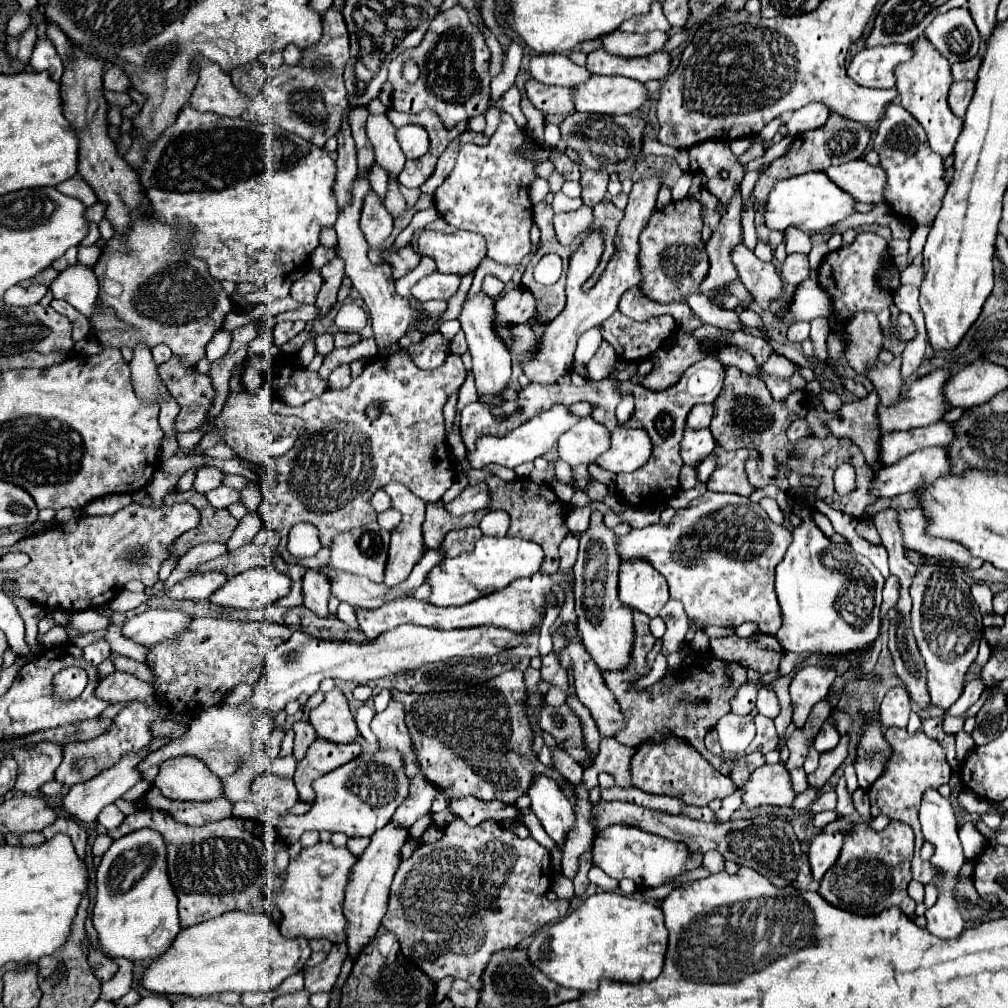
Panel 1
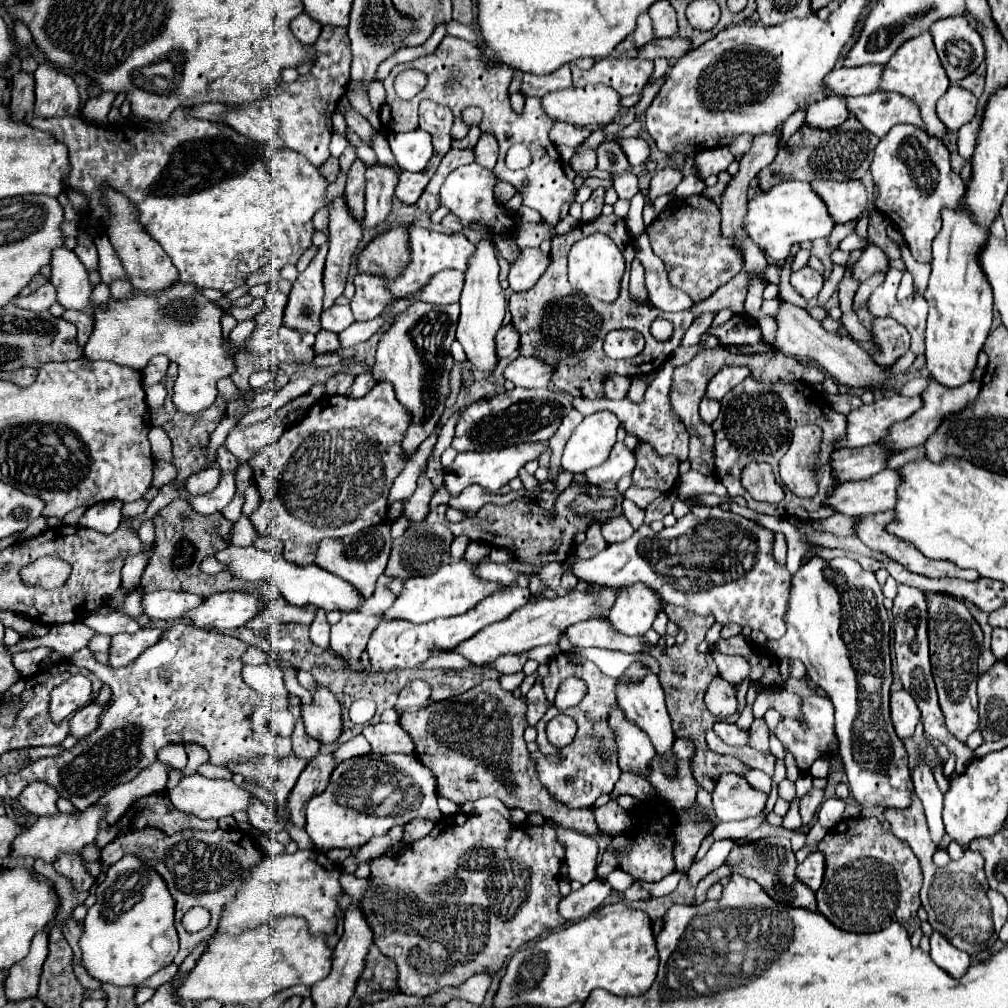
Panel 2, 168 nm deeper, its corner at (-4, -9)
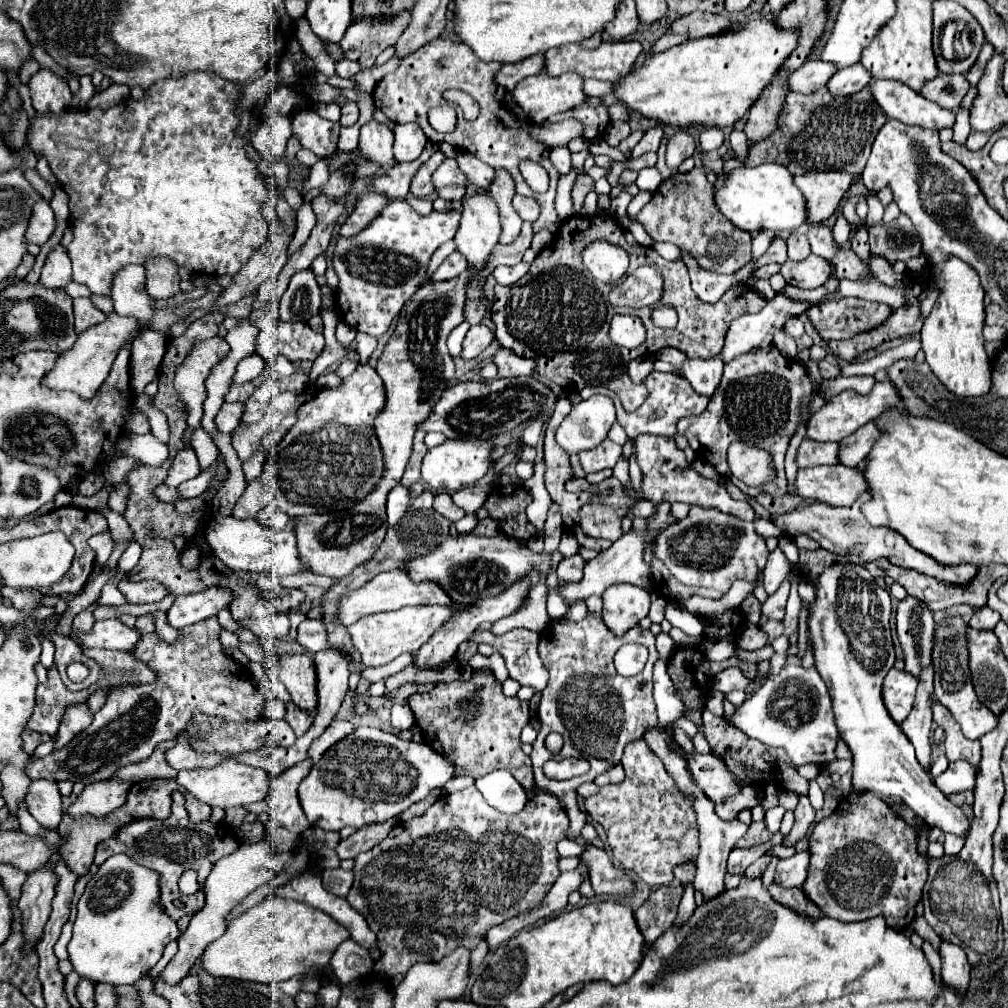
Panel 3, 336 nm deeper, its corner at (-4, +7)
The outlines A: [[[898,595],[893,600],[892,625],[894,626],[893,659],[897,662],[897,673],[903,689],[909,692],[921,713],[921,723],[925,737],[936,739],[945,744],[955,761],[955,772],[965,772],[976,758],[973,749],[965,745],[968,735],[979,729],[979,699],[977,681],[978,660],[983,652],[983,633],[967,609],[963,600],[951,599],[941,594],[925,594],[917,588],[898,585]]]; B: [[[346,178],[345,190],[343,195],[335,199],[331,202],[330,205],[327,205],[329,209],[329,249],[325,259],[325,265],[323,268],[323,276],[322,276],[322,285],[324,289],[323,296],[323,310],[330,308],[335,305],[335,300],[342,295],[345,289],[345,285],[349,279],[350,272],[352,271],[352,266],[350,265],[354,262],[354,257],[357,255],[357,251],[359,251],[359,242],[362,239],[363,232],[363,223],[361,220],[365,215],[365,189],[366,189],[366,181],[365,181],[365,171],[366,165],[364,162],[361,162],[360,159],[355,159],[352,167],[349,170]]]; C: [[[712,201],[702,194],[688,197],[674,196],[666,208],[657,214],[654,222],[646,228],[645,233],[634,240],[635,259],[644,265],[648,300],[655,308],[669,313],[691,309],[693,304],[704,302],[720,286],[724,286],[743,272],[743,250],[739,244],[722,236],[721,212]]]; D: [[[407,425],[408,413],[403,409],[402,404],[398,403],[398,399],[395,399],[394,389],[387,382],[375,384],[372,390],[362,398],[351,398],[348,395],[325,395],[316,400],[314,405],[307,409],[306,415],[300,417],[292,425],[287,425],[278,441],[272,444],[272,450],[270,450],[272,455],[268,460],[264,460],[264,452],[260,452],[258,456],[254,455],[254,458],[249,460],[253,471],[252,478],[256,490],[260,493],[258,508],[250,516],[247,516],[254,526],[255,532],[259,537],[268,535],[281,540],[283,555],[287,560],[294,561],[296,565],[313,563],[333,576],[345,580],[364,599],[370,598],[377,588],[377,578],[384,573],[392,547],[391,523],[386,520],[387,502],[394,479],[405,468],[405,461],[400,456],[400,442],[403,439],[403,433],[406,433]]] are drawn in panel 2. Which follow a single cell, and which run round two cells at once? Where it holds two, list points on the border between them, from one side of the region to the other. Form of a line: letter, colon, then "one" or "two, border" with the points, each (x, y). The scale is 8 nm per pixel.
A: two, border (926, 594), (924, 599), (928, 617), (928, 653), (938, 704), (946, 728), (964, 743)
B: two, border (343, 194), (343, 200), (347, 209), (360, 221)
C: two, border (645, 232), (651, 249), (661, 259), (666, 268), (668, 281), (681, 289), (693, 303)
D: two, border (385, 521), (379, 521), (353, 534), (324, 537), (317, 543), (313, 562)

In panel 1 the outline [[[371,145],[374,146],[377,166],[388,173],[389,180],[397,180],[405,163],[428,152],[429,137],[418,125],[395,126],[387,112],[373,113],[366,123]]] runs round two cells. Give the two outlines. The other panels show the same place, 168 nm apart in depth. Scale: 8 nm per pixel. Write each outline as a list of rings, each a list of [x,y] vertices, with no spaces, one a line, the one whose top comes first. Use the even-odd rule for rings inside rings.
[[[387,112],[371,114],[366,123],[366,133],[374,146],[375,162],[388,173],[389,180],[395,181],[407,163],[400,147],[397,128],[390,121]]]
[[[418,125],[399,126],[397,136],[407,160],[418,159],[428,152],[429,137],[423,127]]]

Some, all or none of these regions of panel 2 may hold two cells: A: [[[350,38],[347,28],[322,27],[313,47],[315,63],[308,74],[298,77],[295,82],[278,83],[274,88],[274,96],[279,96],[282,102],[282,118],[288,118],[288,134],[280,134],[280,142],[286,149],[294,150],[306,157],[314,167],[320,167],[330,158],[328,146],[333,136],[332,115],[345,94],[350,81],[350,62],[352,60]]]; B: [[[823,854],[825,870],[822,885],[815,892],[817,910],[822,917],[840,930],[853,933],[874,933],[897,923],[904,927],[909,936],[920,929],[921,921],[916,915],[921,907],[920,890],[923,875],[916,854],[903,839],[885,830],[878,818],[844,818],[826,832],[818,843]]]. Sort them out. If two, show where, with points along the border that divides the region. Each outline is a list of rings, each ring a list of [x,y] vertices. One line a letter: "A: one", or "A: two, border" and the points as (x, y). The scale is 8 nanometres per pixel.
A: one
B: one

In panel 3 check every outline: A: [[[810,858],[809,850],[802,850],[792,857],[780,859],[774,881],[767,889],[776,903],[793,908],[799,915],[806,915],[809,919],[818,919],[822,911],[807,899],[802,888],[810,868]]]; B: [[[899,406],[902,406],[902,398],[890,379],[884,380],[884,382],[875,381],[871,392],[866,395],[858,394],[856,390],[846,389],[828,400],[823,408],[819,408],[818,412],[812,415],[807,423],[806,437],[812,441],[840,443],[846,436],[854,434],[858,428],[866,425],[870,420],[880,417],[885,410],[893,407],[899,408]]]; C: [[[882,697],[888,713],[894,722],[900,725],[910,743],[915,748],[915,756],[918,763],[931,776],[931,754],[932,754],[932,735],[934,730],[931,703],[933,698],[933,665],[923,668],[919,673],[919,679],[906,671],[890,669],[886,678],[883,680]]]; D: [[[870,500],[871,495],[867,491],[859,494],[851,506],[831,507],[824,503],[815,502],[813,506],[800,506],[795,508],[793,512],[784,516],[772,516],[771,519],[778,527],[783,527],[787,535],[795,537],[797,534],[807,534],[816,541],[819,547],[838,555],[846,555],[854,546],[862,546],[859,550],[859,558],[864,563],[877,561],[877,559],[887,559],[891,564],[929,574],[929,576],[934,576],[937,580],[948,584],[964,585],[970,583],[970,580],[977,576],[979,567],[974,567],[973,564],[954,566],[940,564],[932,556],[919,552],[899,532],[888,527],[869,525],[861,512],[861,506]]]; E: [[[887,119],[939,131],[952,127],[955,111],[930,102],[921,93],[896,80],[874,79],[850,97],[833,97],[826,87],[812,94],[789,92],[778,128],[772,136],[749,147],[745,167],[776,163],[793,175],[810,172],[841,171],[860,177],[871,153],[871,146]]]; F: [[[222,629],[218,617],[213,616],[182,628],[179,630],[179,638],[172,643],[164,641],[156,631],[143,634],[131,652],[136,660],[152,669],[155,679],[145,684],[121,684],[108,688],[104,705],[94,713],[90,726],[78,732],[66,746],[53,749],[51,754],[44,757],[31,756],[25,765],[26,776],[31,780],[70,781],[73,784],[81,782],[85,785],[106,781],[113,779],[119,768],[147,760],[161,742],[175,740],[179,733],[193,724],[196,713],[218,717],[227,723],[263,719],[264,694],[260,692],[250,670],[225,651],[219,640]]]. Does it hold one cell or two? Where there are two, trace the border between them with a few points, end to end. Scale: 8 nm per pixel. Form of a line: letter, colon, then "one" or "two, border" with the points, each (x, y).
A: two, border (774, 881), (788, 887), (801, 887)
B: one
C: two, border (919, 679), (914, 691), (913, 705), (900, 725)
D: one
E: two, border (867, 87), (872, 100), (884, 112), (887, 118)
F: one

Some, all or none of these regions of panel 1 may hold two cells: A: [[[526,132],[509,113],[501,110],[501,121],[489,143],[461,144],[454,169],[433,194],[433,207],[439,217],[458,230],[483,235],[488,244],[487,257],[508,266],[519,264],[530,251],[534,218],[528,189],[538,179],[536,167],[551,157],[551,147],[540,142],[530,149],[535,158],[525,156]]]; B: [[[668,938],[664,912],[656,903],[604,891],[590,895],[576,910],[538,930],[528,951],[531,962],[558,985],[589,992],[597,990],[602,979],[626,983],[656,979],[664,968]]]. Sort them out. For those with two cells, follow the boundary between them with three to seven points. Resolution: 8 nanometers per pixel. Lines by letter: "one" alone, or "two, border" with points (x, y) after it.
A: one
B: one

